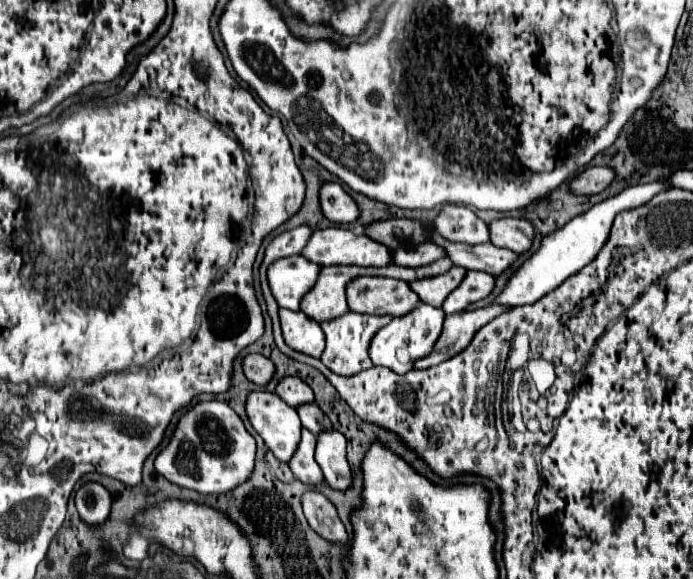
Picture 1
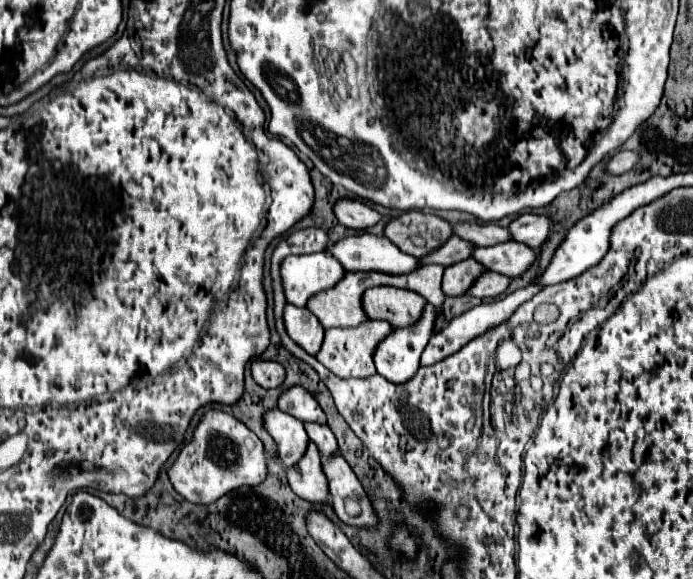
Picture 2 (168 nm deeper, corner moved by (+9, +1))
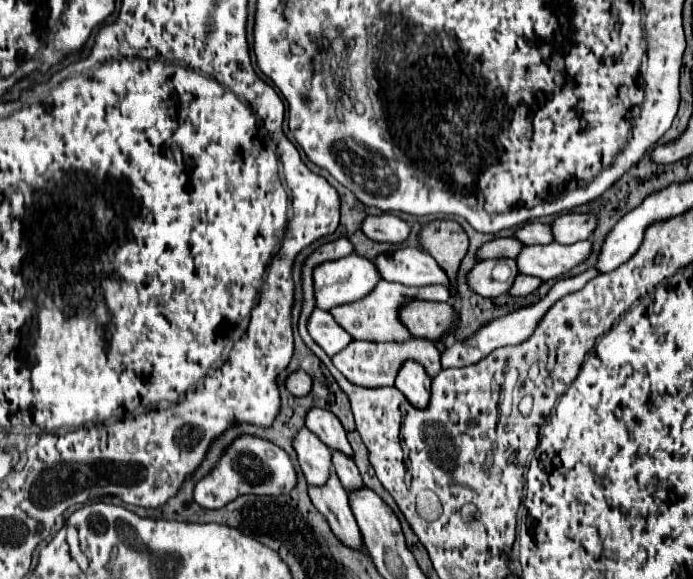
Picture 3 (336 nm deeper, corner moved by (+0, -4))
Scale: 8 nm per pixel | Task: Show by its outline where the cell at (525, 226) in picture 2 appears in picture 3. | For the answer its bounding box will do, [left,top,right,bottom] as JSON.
[549,214,597,244]

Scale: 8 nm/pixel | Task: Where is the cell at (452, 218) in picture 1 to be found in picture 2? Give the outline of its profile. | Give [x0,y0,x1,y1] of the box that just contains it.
[454,223,512,245]

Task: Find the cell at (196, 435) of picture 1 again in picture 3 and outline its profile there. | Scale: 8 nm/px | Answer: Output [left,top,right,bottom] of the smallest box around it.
[193,434,295,508]

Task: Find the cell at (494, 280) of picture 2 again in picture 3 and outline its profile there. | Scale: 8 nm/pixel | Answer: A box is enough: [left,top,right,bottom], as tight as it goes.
[507,274,541,296]

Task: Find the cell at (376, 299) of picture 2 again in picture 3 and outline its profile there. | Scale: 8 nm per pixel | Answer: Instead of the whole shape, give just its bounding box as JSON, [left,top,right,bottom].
[399,300,457,340]

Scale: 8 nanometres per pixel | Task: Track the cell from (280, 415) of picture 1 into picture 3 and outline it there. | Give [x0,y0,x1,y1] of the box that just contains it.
[293,428,331,484]

